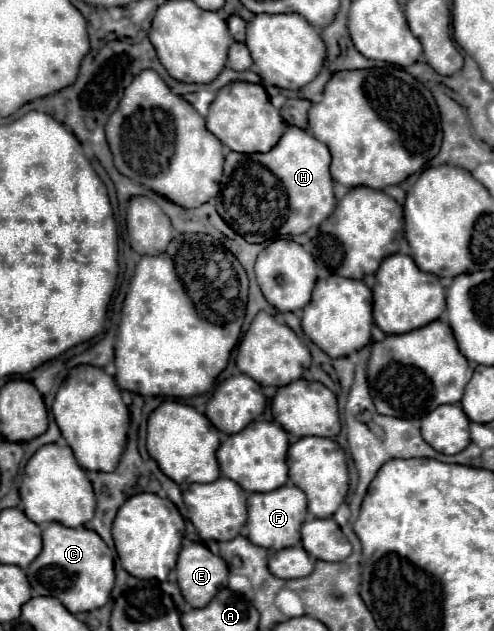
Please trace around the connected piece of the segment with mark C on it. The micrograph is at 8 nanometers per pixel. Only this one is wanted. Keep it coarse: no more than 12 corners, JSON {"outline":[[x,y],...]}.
{"outline":[[50,522],[26,568],[72,614],[104,606],[114,558],[88,528]]}

